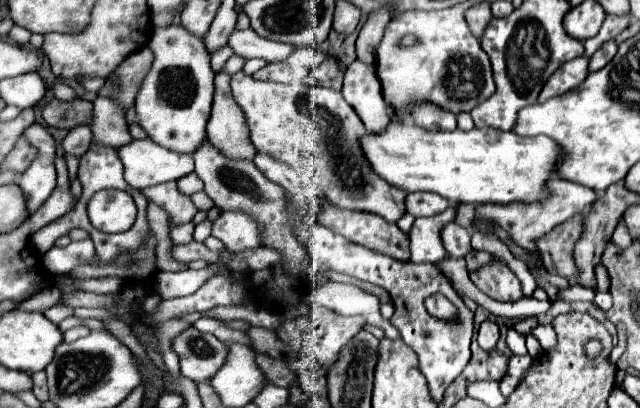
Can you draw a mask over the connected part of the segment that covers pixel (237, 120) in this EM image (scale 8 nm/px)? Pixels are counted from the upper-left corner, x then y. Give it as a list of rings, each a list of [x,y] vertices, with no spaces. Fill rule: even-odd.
[[[217,72],[213,112],[207,124],[209,142],[231,160],[253,160],[255,148],[249,140],[243,110],[231,96],[231,74]]]

